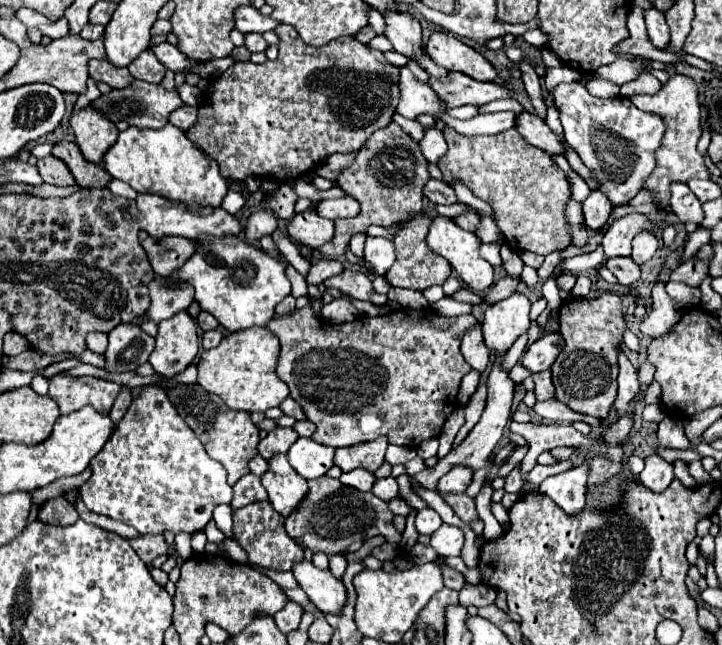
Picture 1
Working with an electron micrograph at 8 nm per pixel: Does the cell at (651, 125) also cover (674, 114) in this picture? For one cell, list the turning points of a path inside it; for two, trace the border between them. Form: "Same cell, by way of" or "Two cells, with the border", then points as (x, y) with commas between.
Two cells, with the border (629, 98), (639, 110), (659, 115), (664, 119), (664, 123), (666, 123), (666, 134), (663, 134), (659, 149), (655, 152), (655, 169), (645, 180)

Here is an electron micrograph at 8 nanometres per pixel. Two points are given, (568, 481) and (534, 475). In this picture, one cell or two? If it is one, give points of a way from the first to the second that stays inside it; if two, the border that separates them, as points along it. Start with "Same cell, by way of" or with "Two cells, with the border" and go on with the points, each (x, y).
Two cells, with the border (539, 486), (543, 480), (574, 468)

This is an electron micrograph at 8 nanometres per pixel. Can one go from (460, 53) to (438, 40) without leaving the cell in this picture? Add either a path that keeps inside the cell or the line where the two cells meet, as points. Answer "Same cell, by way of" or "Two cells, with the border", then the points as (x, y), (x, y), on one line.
Same cell, by way of (449, 48)

